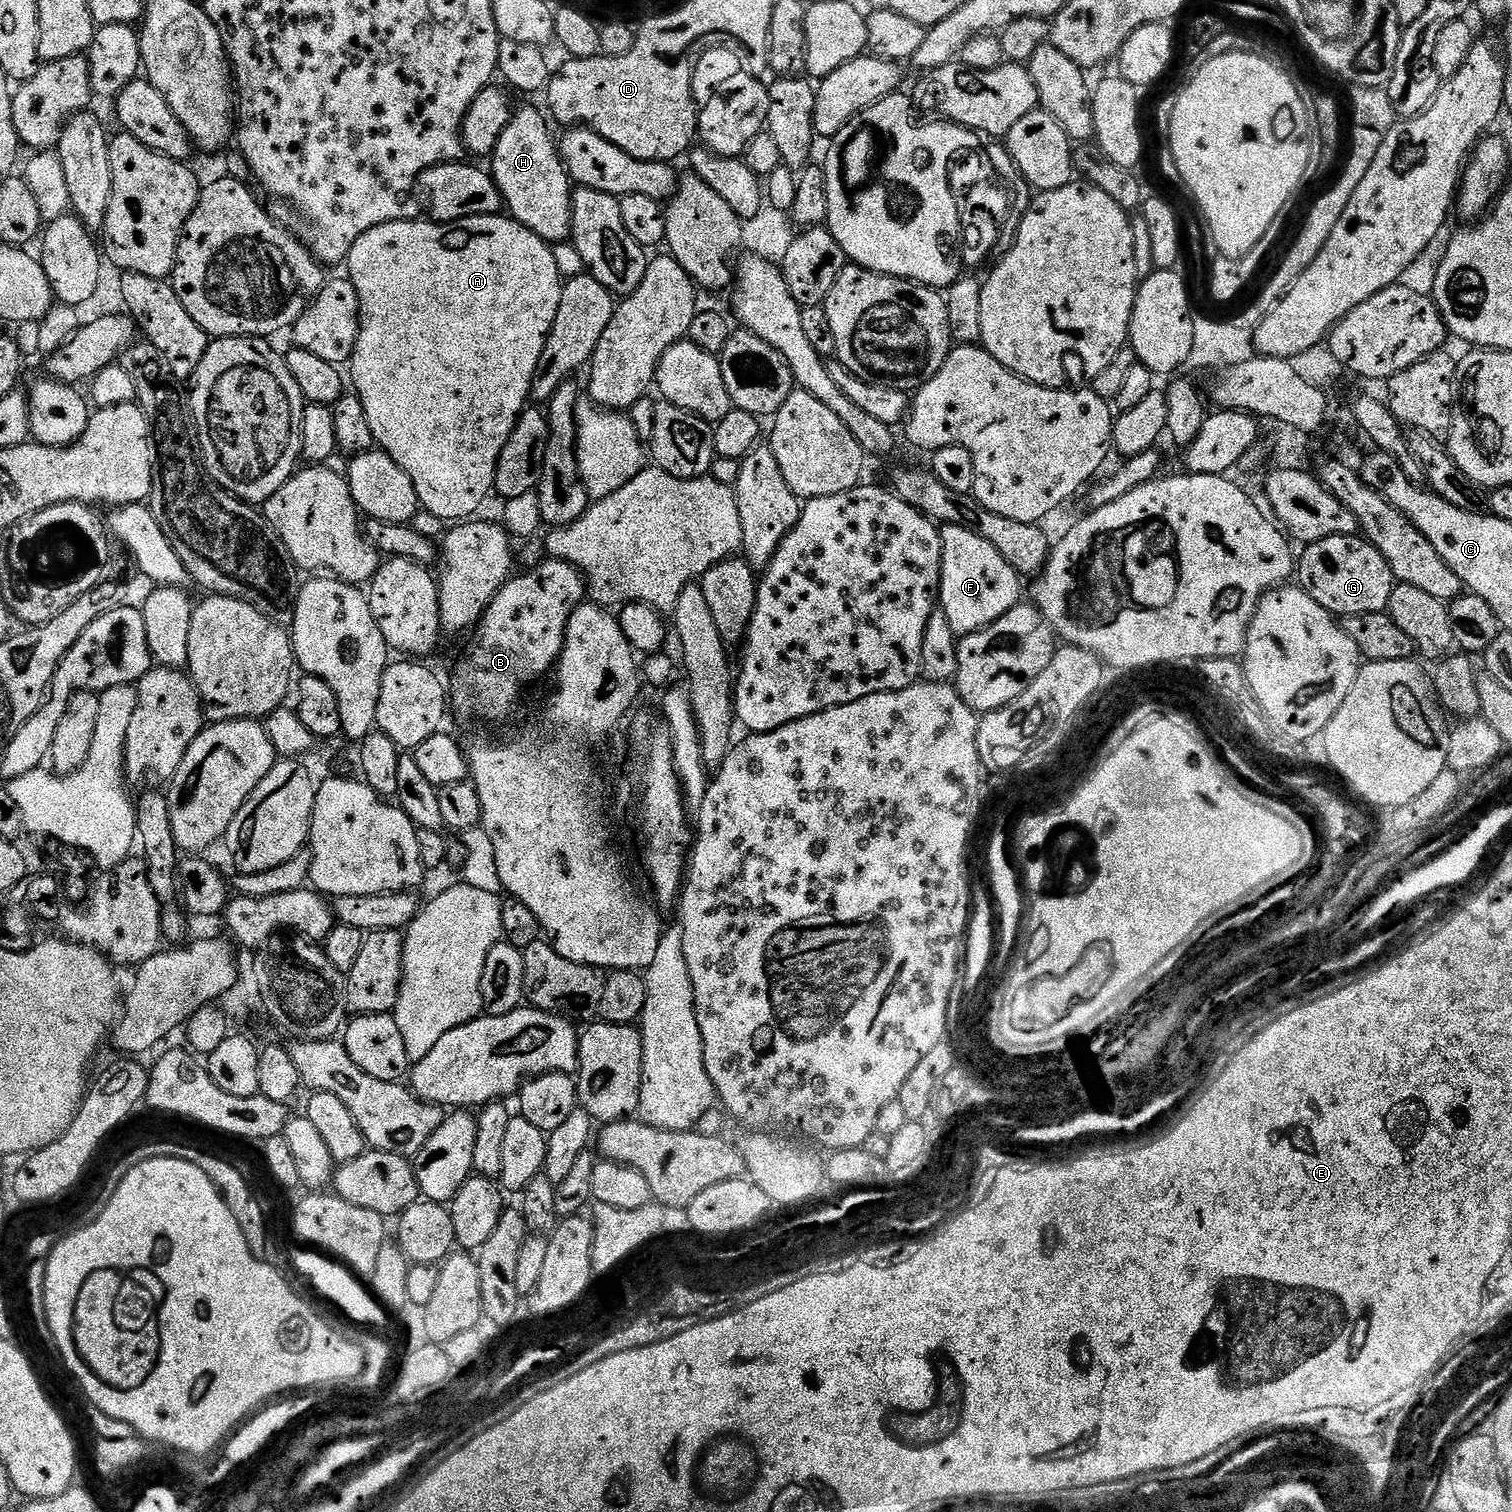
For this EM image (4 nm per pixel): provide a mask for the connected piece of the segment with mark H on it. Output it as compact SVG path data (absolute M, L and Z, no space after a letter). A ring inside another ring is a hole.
M520 107L513 111L508 125L502 130L502 138L498 138L492 151L490 171L504 199L507 215L538 234L538 238L559 246L572 235L574 184L560 161L557 141L548 133L549 121L541 112L536 108Z

